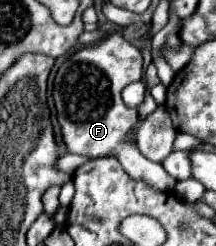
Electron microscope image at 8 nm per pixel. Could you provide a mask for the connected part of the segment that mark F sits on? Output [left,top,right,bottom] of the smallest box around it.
[52,33,176,192]

